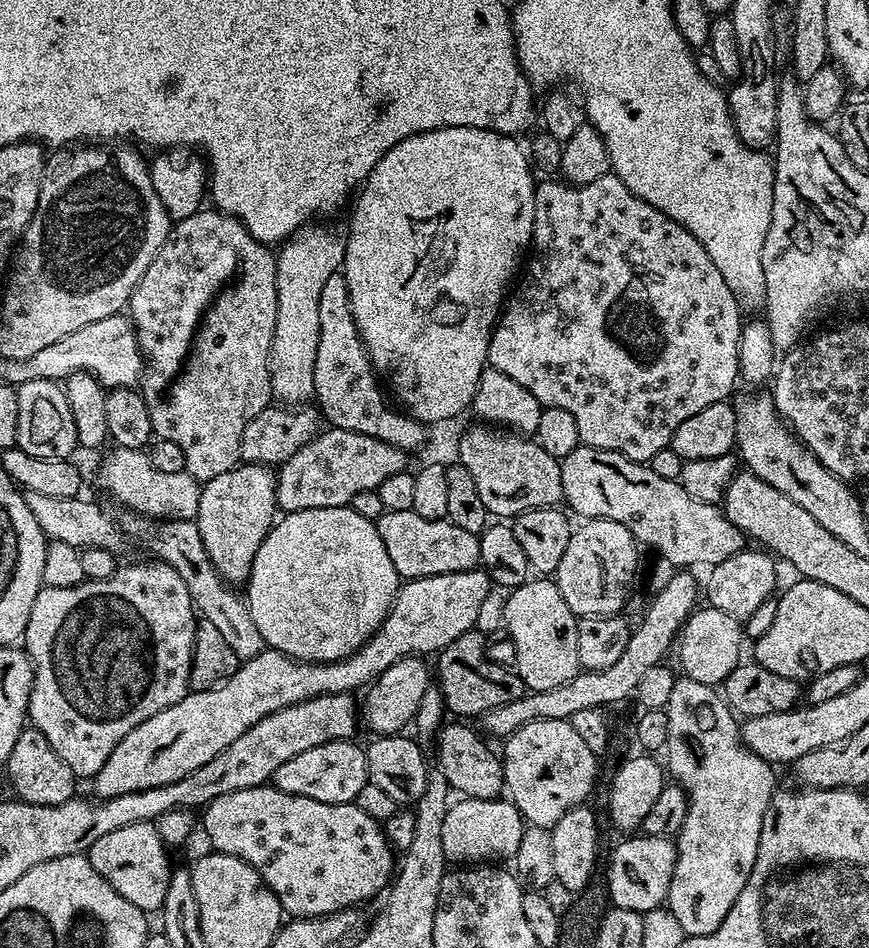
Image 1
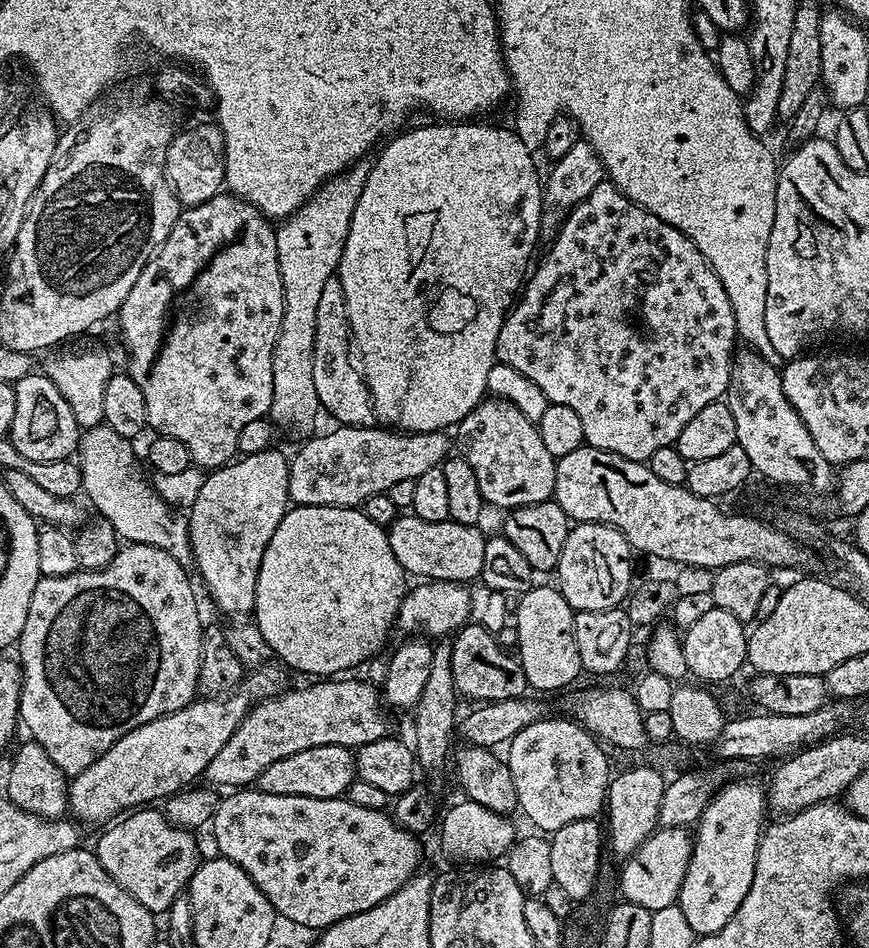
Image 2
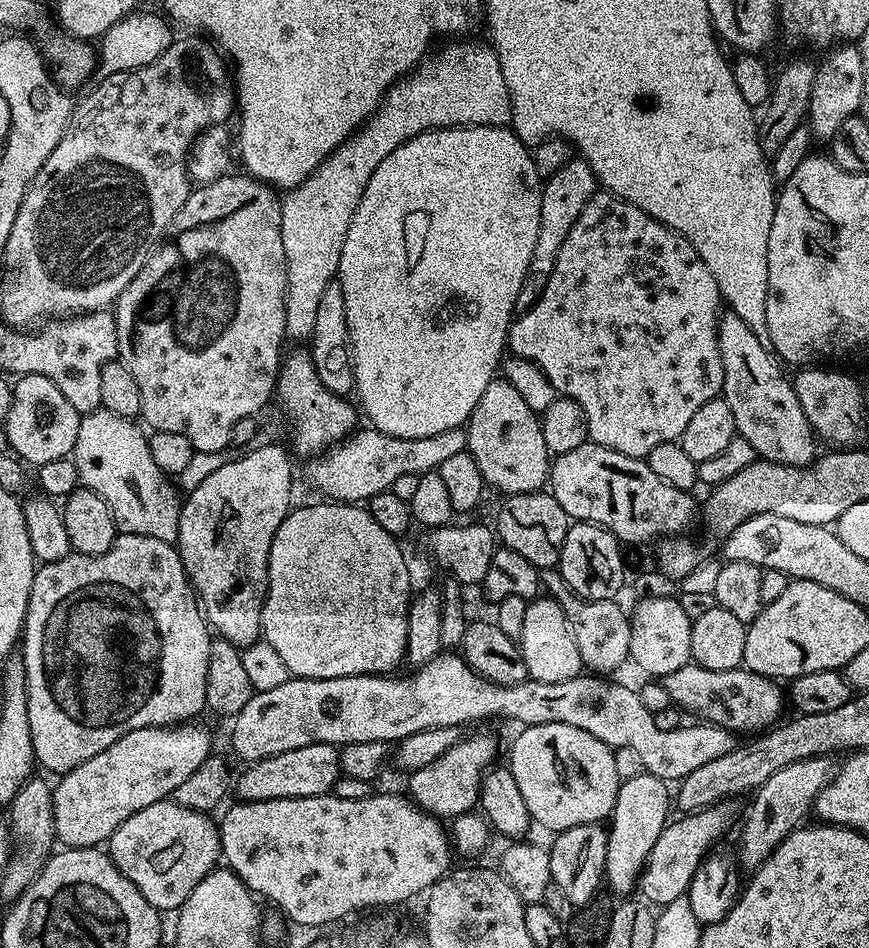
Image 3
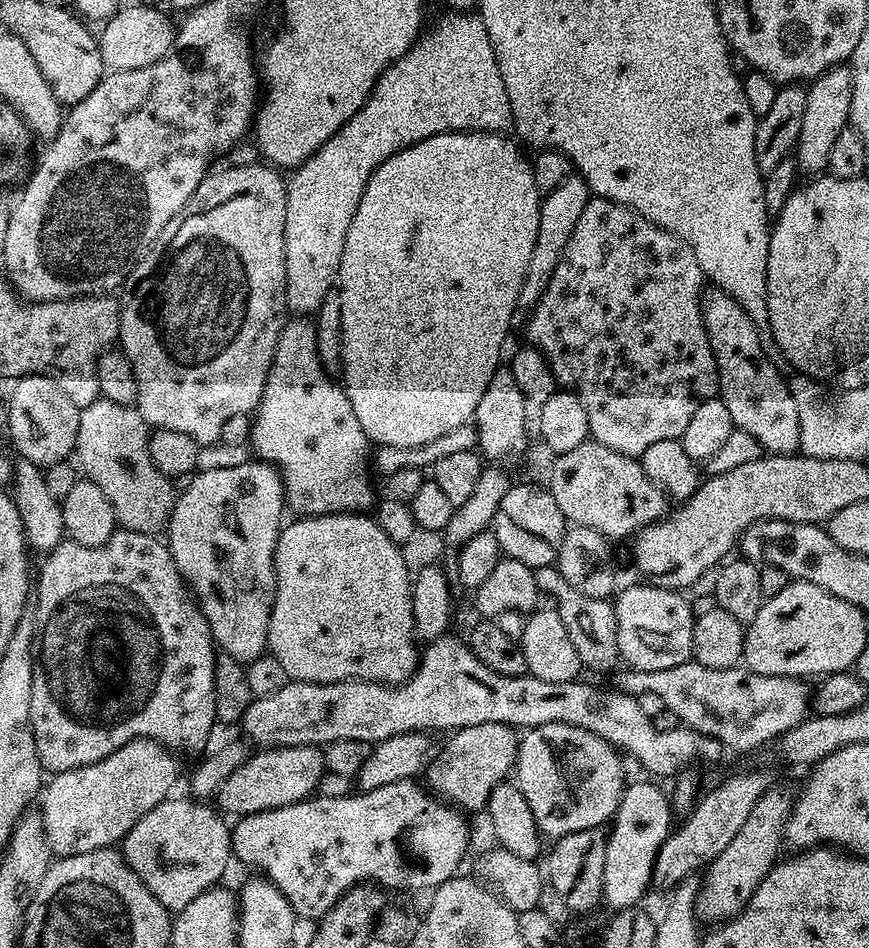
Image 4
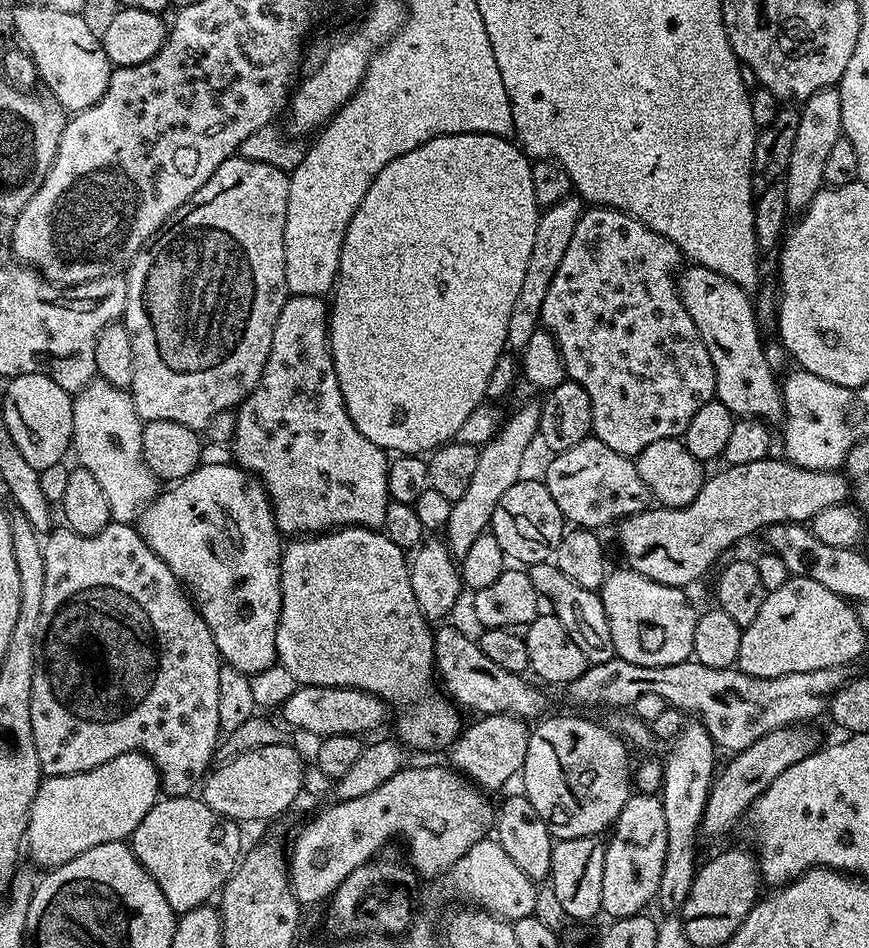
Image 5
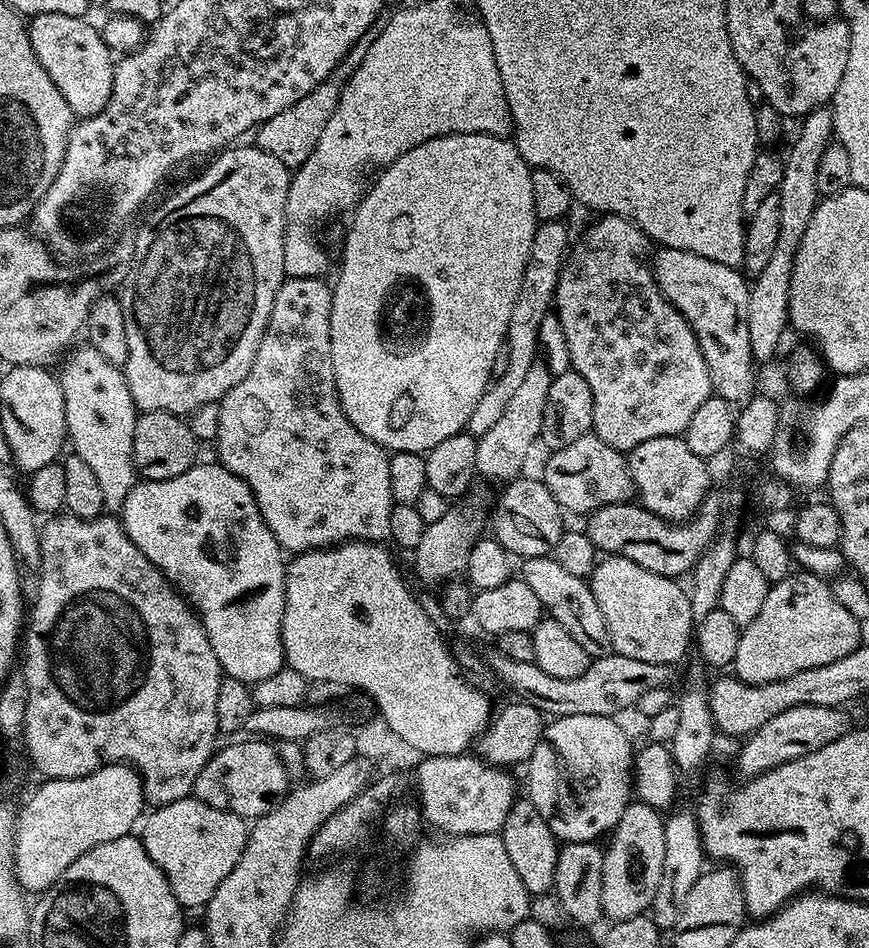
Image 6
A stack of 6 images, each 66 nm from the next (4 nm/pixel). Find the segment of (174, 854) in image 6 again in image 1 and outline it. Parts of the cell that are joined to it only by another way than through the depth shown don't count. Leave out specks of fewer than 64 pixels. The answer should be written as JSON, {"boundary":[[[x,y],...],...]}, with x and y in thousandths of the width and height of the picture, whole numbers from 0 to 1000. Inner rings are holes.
{"boundary":[[[154,867],[150,871],[140,871],[140,876],[127,876],[127,880],[117,880],[108,892],[99,900],[101,908],[145,947],[145,951],[154,951],[167,964],[184,960],[191,947],[200,911],[193,908],[194,896],[190,893],[183,882],[181,870],[175,867]]]}

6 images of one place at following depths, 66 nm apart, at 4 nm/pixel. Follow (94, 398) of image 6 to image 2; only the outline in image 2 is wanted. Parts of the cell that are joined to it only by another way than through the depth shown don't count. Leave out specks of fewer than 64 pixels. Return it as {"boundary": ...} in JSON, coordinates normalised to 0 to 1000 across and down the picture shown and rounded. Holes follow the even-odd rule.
{"boundary":[[[124,447],[100,453],[93,459],[90,469],[90,488],[97,509],[96,522],[101,522],[102,530],[115,539],[112,540],[114,547],[131,555],[139,571],[182,576],[182,580],[191,580],[191,584],[200,588],[209,598],[220,600],[223,592],[216,545],[211,539],[190,530],[171,507],[170,511],[166,507],[166,502],[157,491],[157,477],[152,472],[153,465],[127,454]]]}

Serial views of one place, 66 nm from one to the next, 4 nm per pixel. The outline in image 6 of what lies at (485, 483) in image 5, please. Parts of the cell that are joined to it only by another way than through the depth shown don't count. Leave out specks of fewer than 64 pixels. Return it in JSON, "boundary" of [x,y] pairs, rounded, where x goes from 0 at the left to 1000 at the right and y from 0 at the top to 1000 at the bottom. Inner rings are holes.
{"boundary":[[[618,380],[610,386],[609,393],[604,396],[604,401],[600,402],[598,409],[590,417],[590,422],[586,423],[575,443],[567,448],[567,453],[549,463],[547,489],[551,503],[587,508],[600,501],[598,496],[621,460],[624,438],[627,437],[628,419],[633,414],[635,398],[626,381]]]}

